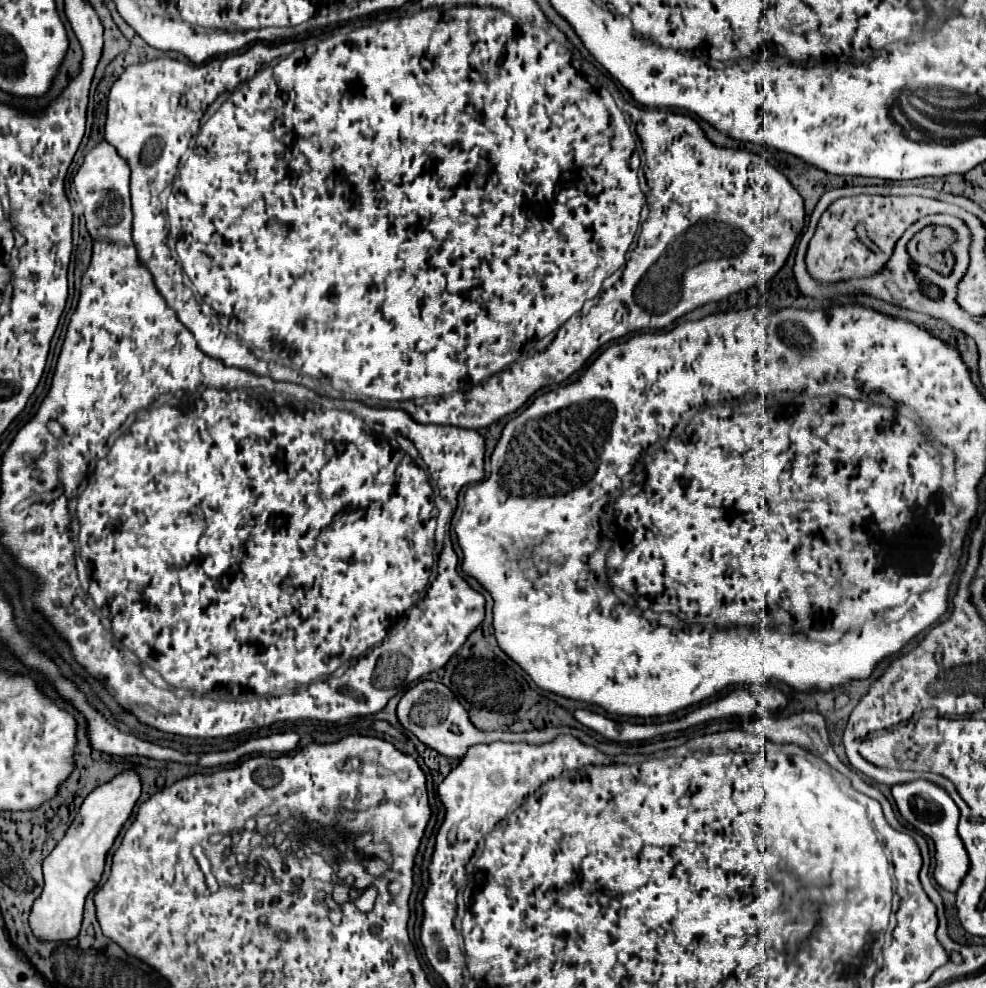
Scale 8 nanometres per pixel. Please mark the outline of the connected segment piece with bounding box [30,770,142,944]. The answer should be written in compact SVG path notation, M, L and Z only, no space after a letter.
M128 770L122 772L120 776L114 776L112 782L98 786L86 796L66 836L56 844L52 854L44 860L44 888L30 912L30 928L40 942L64 944L78 936L82 924L84 900L88 892L96 888L96 884L100 882L106 854L112 848L120 828L128 820L140 794L142 794L142 780L136 770Z

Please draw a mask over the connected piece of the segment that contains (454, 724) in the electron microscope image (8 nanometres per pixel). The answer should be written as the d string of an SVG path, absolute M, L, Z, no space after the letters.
M422 680L422 682L414 684L412 688L408 688L404 692L404 696L398 702L398 720L406 730L410 730L428 748L432 748L438 754L448 756L448 758L464 758L464 752L468 752L470 746L492 744L496 740L532 744L532 732L522 732L522 734L514 734L514 732L488 732L488 734L478 732L472 726L472 722L468 718L468 712L456 700L456 696L450 692L450 688L446 688L444 684L434 682L434 680Z

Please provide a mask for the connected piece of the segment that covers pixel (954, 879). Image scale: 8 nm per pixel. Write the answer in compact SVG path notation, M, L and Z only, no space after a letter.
M914 780L914 782L906 782L906 784L898 784L892 788L892 796L896 800L896 806L902 814L902 818L906 822L910 822L918 832L926 834L928 838L934 840L936 846L936 870L934 870L934 878L936 882L948 890L948 892L956 892L962 884L962 878L966 876L968 868L970 868L970 860L966 854L966 848L958 836L958 818L960 818L960 810L954 804L954 800L946 794L944 788L926 782L926 780Z

